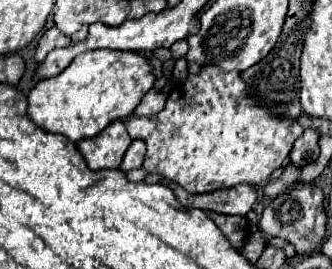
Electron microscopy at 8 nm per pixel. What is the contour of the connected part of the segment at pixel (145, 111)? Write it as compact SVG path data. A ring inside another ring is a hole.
M151 88L151 90L143 96L143 100L141 100L139 106L133 110L131 116L153 116L153 114L157 114L159 110L163 110L163 106L165 106L165 94Z

